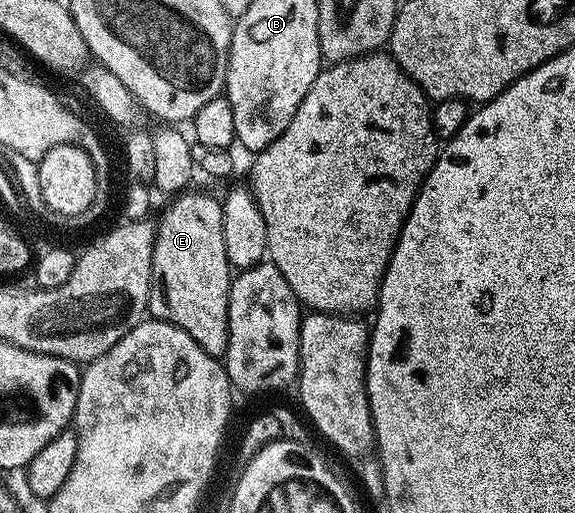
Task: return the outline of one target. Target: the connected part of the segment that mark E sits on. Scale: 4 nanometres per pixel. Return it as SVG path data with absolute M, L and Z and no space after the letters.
M182 192L156 222L150 277L151 319L180 327L204 352L221 359L228 344L232 267L224 248L222 203L210 194Z

